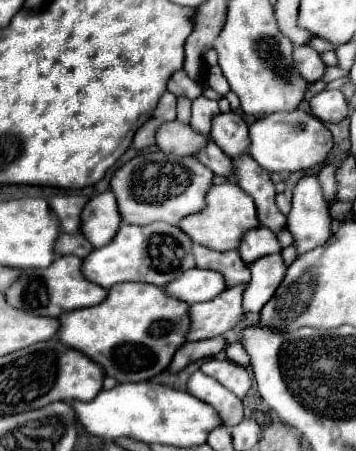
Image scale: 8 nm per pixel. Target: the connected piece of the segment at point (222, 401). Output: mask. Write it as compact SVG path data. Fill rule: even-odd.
M195 372L187 382L187 392L211 406L219 412L223 424L227 428L233 428L243 420L243 404L233 392L229 392L225 386L221 386L211 376L205 376L203 372Z

